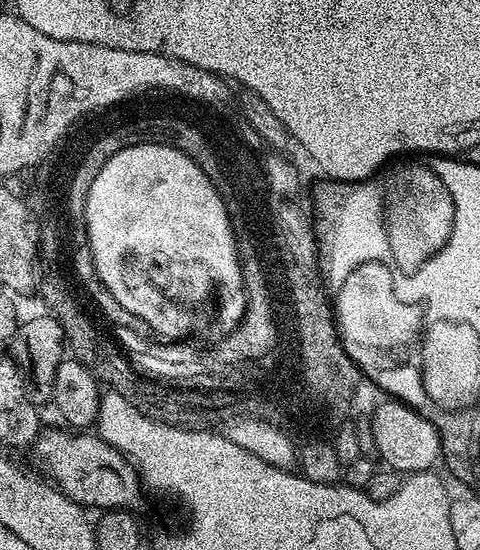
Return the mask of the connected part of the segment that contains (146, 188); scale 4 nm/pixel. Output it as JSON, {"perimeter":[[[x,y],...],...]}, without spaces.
{"perimeter":[[[135,143],[115,153],[115,157],[103,165],[101,173],[95,177],[86,199],[85,229],[89,248],[94,254],[96,278],[100,279],[102,287],[113,294],[117,307],[122,312],[135,315],[142,324],[150,323],[150,328],[155,329],[161,323],[161,315],[166,311],[167,305],[159,299],[139,293],[138,284],[137,287],[133,284],[133,259],[176,259],[182,265],[191,259],[189,261],[194,264],[213,268],[216,280],[219,281],[215,296],[215,318],[219,325],[223,325],[226,333],[233,331],[241,323],[245,312],[245,282],[241,276],[241,262],[228,209],[203,169],[199,169],[191,157],[165,143]]]}

